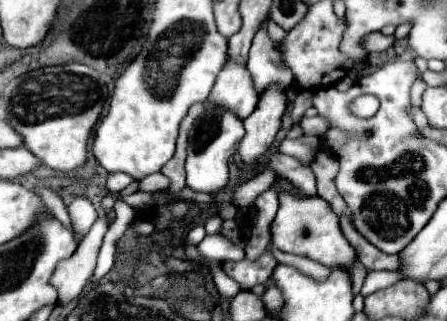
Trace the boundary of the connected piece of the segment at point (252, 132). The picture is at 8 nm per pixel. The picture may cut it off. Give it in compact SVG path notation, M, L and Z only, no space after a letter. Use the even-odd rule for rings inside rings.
M270 84L270 88L260 94L256 110L244 120L246 136L238 148L244 162L254 164L268 152L276 132L280 130L286 106L286 90L278 84Z

